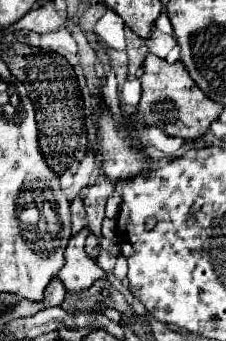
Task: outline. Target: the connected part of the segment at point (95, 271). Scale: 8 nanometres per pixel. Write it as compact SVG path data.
M89 229L79 231L71 237L65 249L65 265L59 271L59 281L63 281L67 293L87 291L97 279L105 277L103 269L85 253L85 237Z

